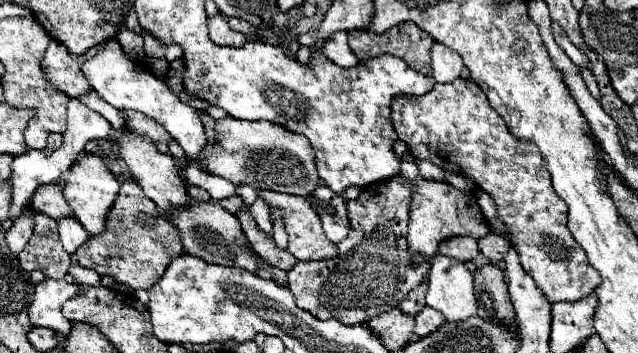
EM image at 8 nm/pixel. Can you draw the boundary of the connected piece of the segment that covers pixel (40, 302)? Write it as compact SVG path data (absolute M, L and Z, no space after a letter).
M69 275L69 289L65 289L63 279L45 279L35 287L33 303L29 305L29 319L35 327L49 327L55 333L67 335L71 329L71 321L63 317L61 307L67 299L77 297L79 283L73 275Z

